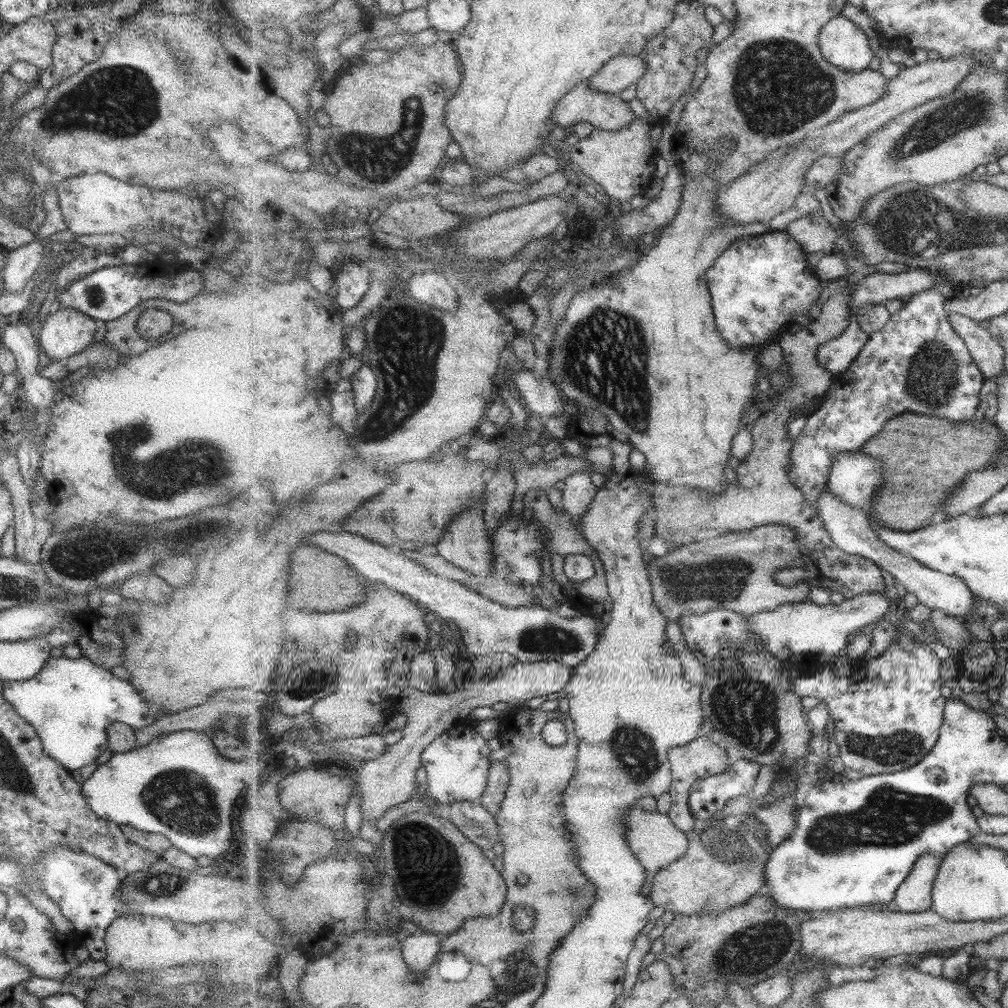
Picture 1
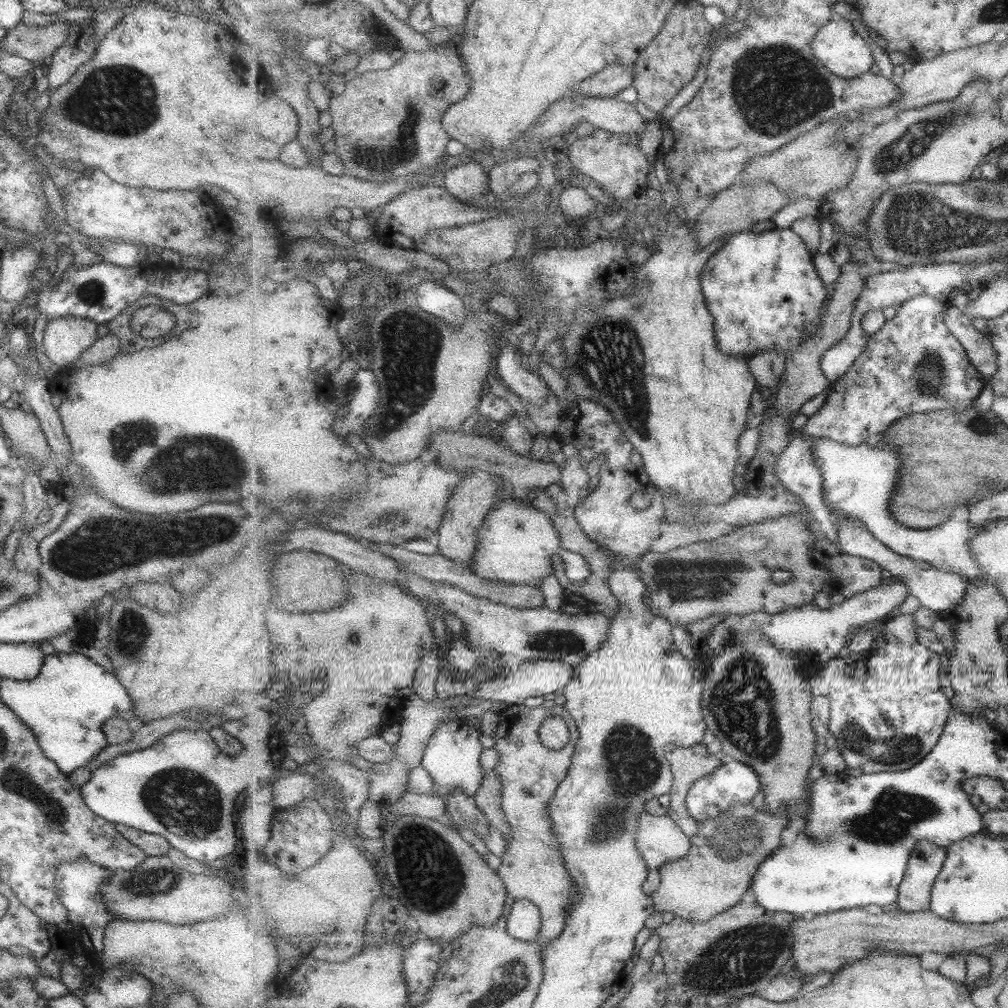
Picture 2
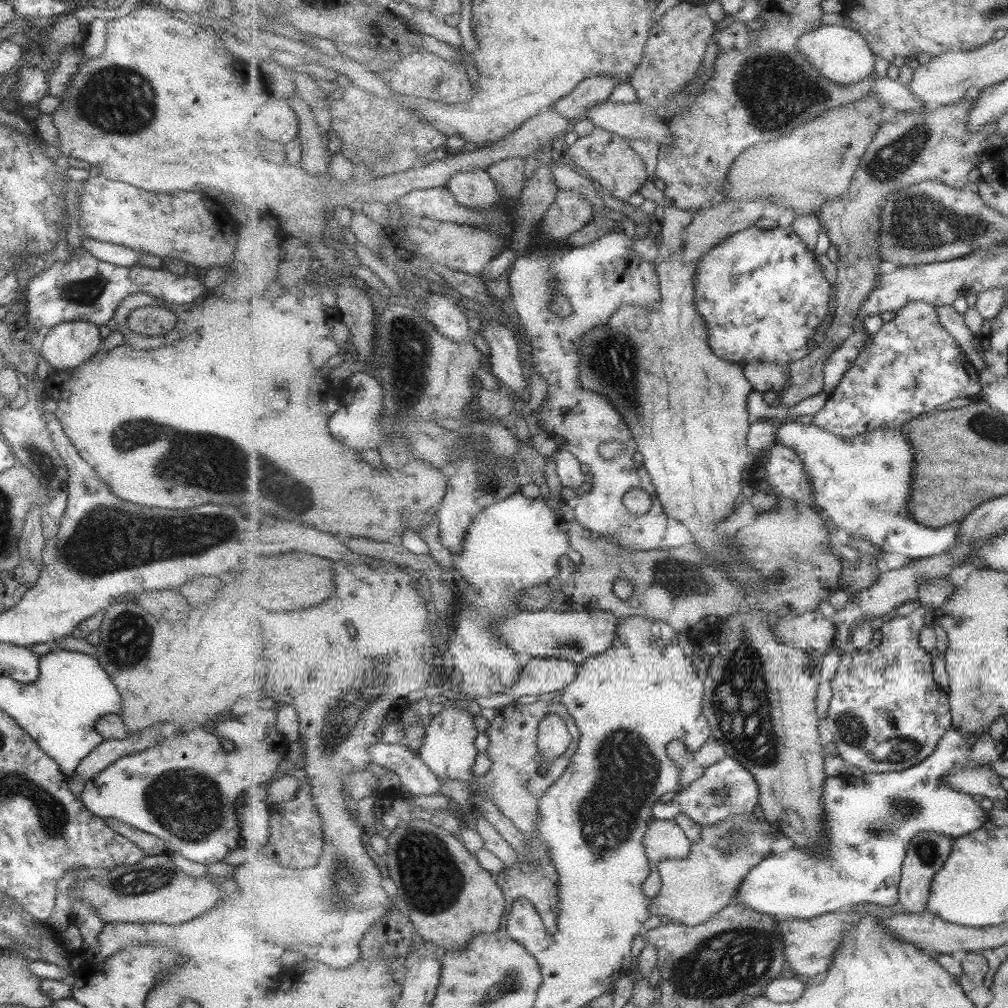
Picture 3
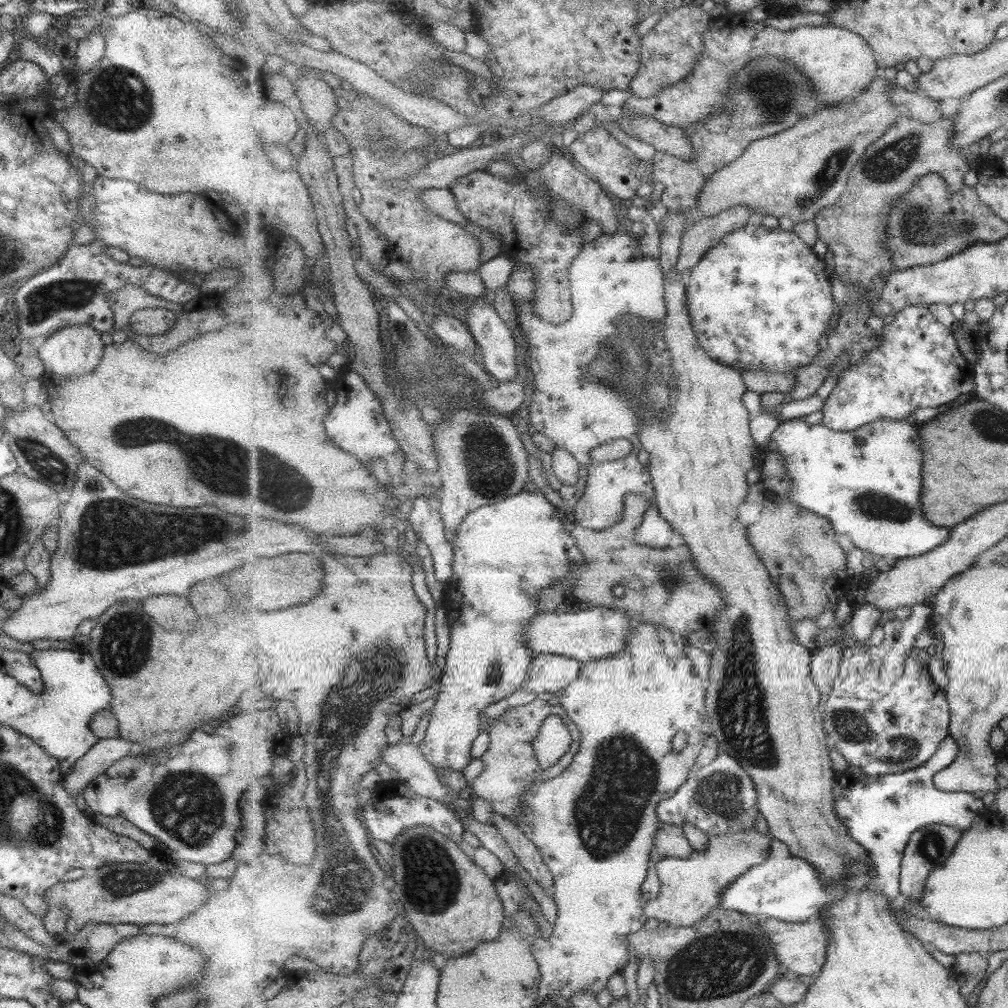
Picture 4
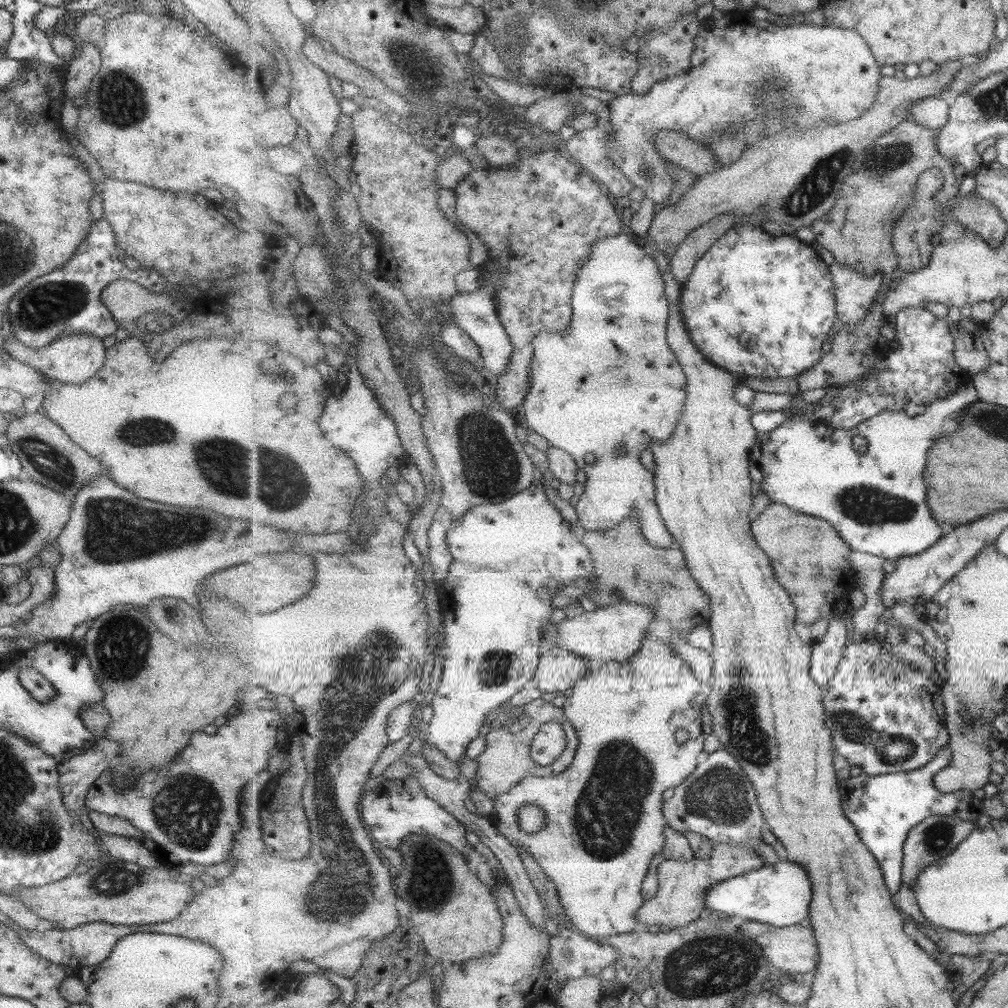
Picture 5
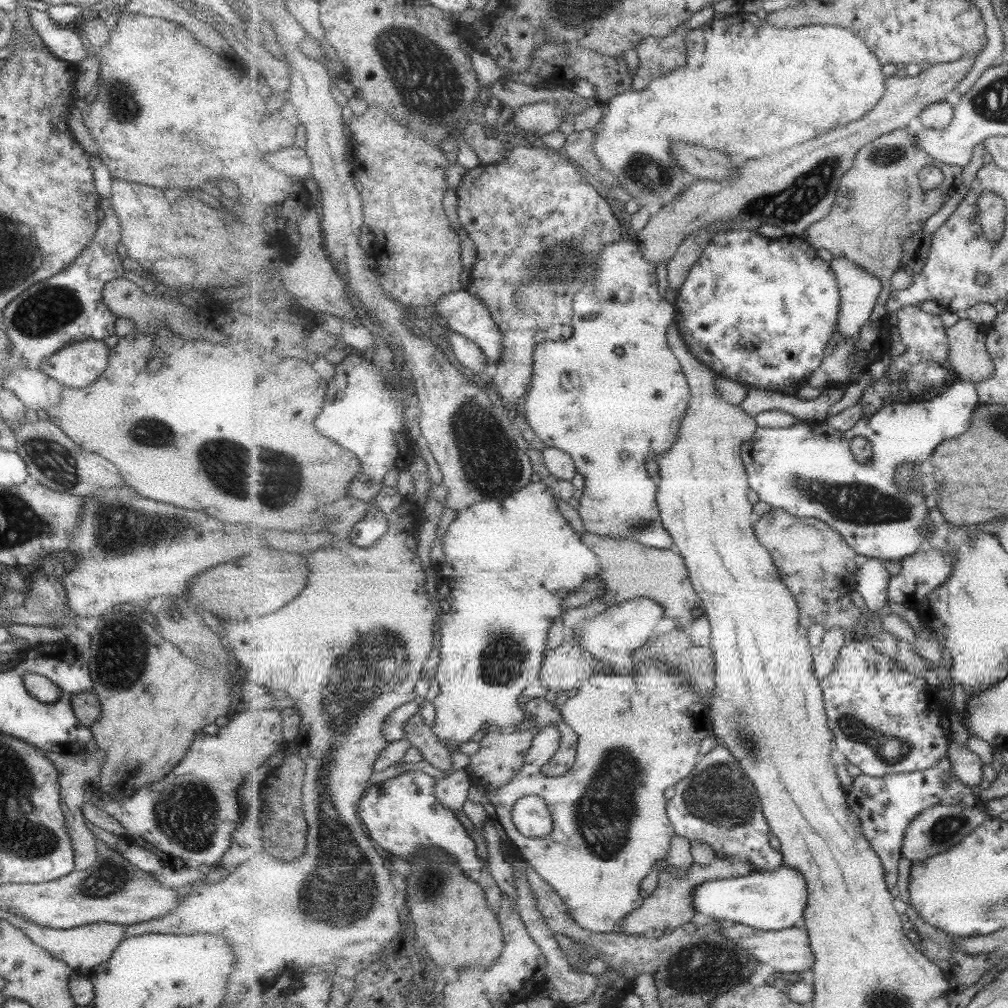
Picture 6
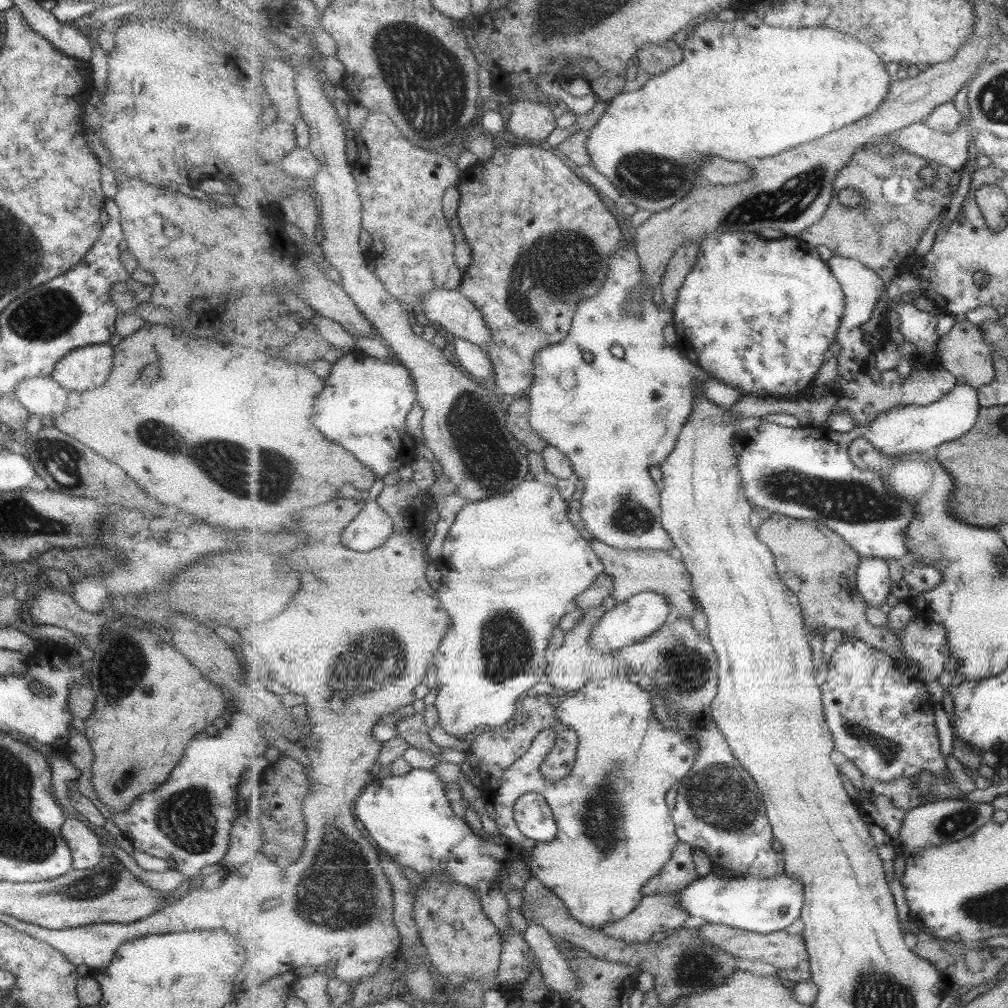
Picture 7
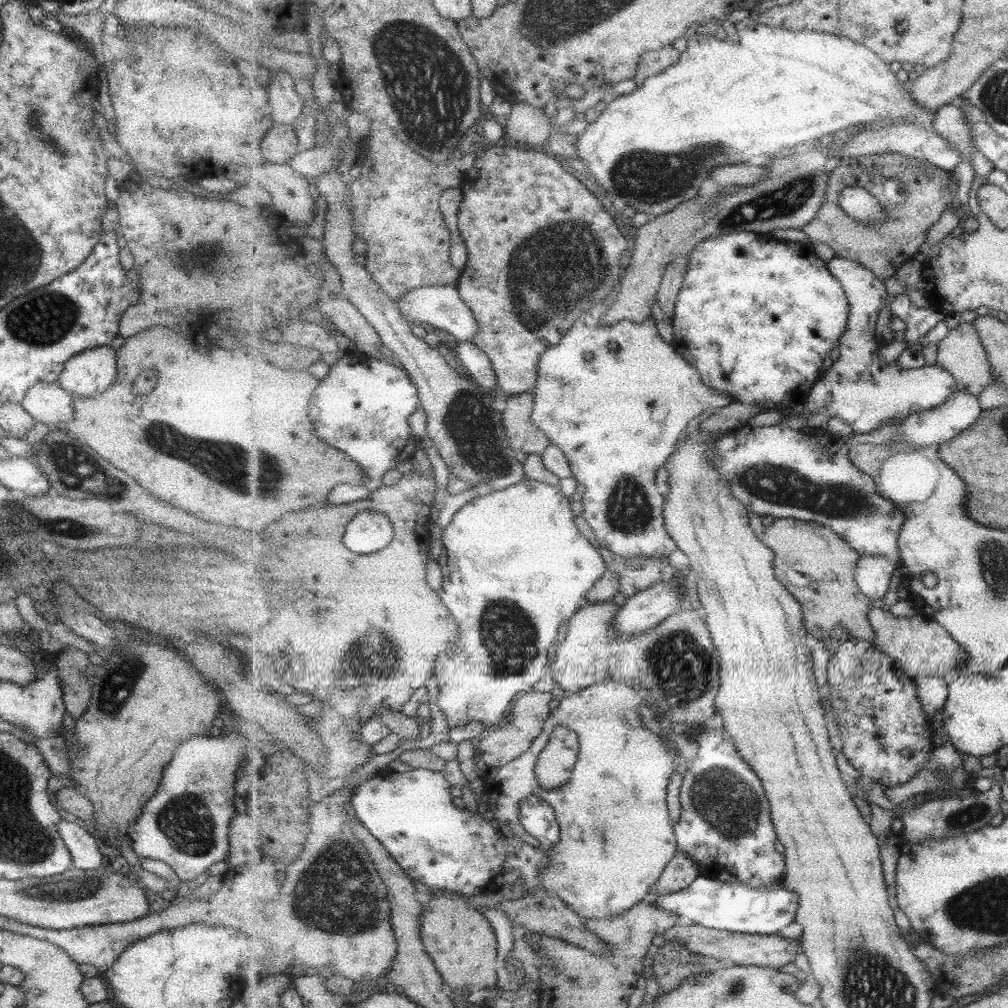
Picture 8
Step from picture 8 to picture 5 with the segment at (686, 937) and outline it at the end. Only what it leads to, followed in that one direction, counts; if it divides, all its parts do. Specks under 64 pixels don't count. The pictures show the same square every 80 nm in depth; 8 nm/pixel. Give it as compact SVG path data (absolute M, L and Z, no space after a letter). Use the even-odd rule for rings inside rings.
M745 920L744 924L740 926L740 930L747 934L747 938L755 940L755 943L763 949L763 955L765 955L767 961L773 967L782 971L788 971L789 974L795 977L817 970L817 966L821 962L819 943L817 943L812 926L803 927L797 924L791 926L773 926L766 922Z

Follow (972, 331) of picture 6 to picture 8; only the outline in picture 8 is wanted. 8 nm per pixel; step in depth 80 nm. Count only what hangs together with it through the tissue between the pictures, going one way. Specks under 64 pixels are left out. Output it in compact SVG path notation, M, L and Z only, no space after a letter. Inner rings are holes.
M963 322L954 329L948 331L947 336L940 340L936 349L936 365L945 368L954 375L958 384L958 390L979 396L986 386L994 382L992 366L988 359L988 352L982 343L980 334L974 323Z

